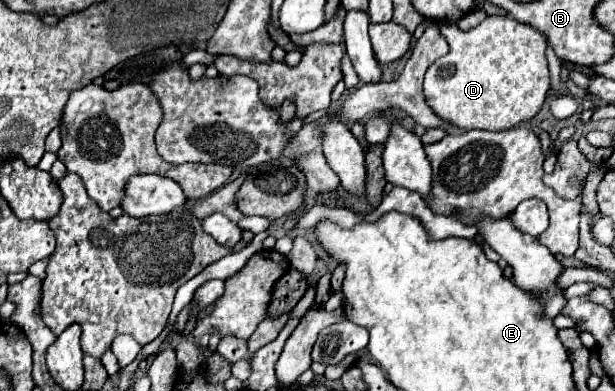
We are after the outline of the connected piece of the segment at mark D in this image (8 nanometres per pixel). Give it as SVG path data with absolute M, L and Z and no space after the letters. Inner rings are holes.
M488 16L478 28L468 32L462 32L456 24L440 26L440 30L450 52L438 58L424 76L426 104L438 118L464 132L510 130L540 112L550 90L550 72L546 62L548 42L538 30L510 16ZM442 66L444 72L436 72ZM436 74L442 80L442 94L436 88Z

